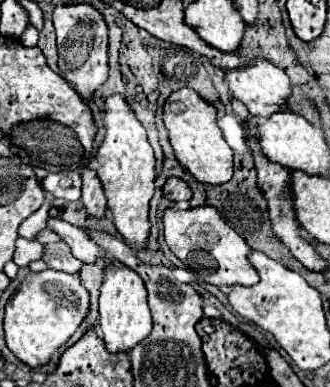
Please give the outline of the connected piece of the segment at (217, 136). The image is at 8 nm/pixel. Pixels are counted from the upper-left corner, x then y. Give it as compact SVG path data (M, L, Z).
M181 88L173 92L163 104L163 124L169 132L179 164L189 170L195 180L203 184L225 184L233 174L233 150L225 142L219 126L215 124L215 108L207 104L195 90Z

